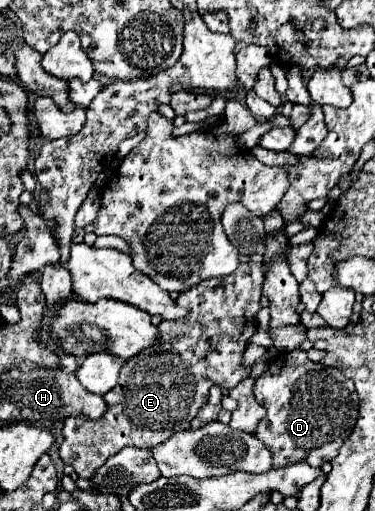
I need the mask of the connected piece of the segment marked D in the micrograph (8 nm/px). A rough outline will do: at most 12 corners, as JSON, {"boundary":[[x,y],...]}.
{"boundary":[[279,353],[257,377],[255,437],[275,467],[331,461],[359,413],[353,383]]}

